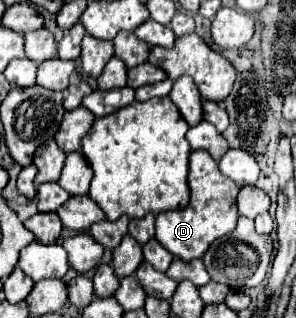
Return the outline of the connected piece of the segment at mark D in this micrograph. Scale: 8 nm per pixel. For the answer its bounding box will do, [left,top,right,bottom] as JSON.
[155,149,239,263]

